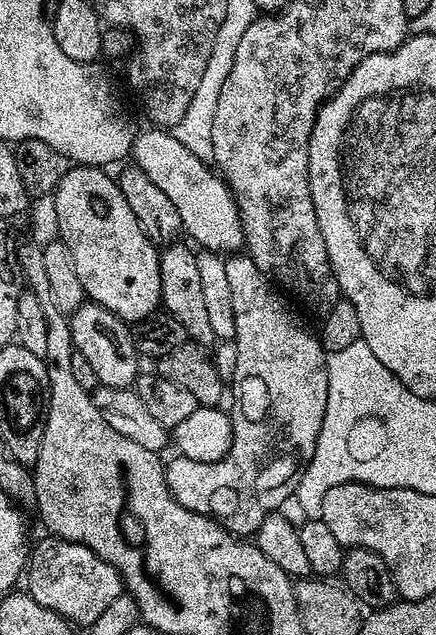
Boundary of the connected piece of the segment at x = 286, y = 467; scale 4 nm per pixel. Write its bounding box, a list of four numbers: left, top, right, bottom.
[164,252,327,536]

